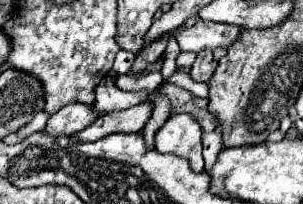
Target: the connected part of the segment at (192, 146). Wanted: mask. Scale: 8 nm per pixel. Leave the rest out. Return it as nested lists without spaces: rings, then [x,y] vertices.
[[[171,115],[155,133],[155,151],[187,159],[195,173],[205,169],[201,149],[201,127],[191,115]]]

